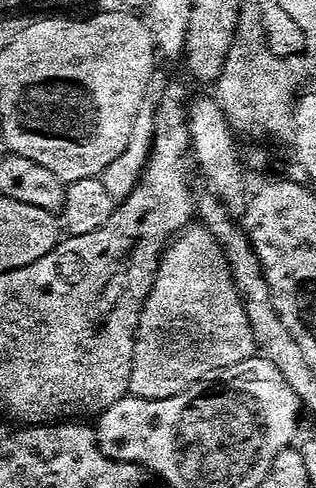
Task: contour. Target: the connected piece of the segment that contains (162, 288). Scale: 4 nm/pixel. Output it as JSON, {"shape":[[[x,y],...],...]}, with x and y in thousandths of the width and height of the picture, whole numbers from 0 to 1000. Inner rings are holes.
{"shape":[[[633,463],[589,465],[570,480],[544,486],[541,498],[513,516],[509,537],[497,545],[497,561],[484,570],[484,584],[472,596],[472,607],[459,615],[459,631],[446,637],[446,658],[434,662],[434,699],[427,701],[427,717],[421,719],[408,803],[424,811],[449,811],[453,816],[478,816],[481,820],[500,820],[519,811],[551,811],[579,801],[598,787],[611,787],[620,779],[636,779],[655,768],[649,746],[661,746],[658,750],[741,746],[769,734],[804,727],[804,721],[794,668],[782,668],[782,643],[769,643],[769,627],[756,619],[750,596],[737,590],[737,574],[725,566],[725,545],[712,539],[712,525],[699,518],[699,506],[687,502],[680,488],[652,467]]]}

